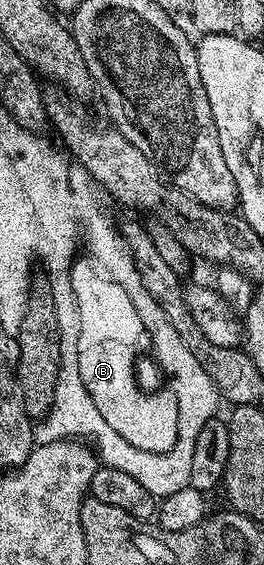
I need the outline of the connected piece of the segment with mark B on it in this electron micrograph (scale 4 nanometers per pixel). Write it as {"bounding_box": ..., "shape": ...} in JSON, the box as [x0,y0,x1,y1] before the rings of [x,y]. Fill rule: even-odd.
{"bounding_box":[75,343,181,457],"shape":[[[95,343],[87,347],[77,347],[75,363],[77,363],[75,365],[77,379],[83,391],[87,393],[91,405],[97,405],[97,413],[103,415],[107,427],[115,433],[115,437],[119,437],[127,447],[130,447],[136,456],[166,457],[172,455],[176,449],[181,449],[180,401],[171,399],[179,395],[161,393],[161,395],[155,395],[155,399],[143,399],[139,391],[135,391],[135,383],[133,383],[131,369],[129,369],[129,351],[123,345]]]}

